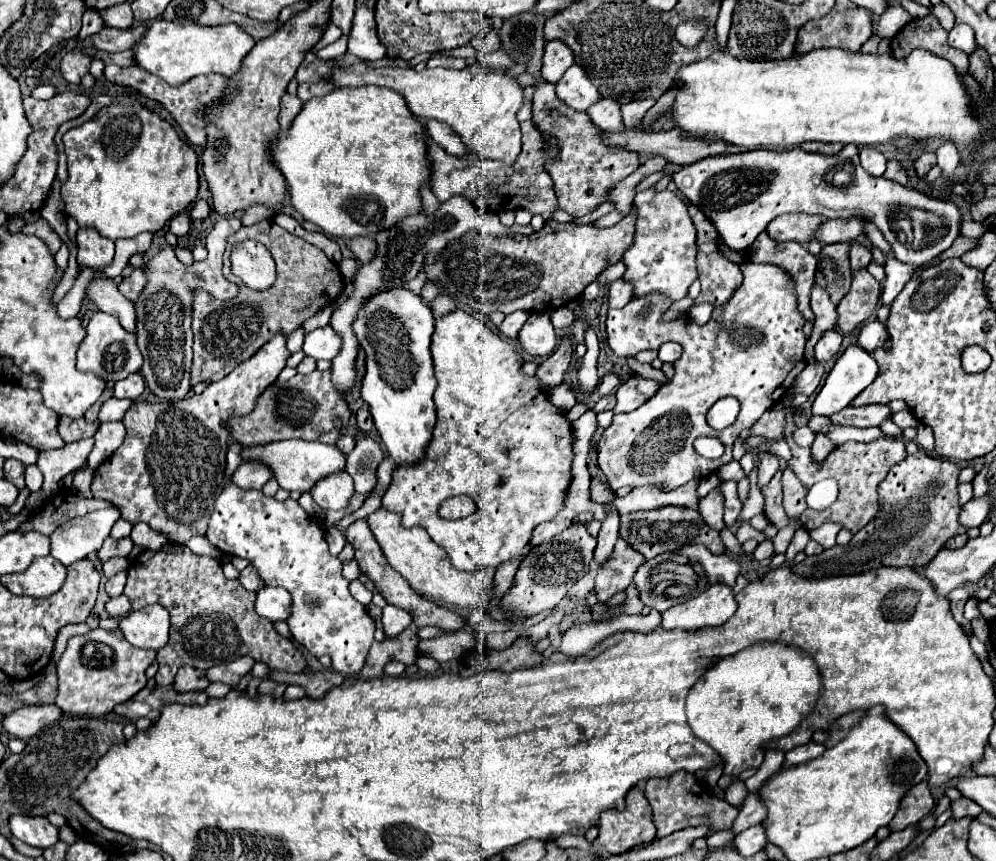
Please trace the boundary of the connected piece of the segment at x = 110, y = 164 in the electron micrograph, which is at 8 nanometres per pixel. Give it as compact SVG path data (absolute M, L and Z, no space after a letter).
M130 94L124 96L124 102L122 96L116 96L96 118L68 130L62 136L62 144L68 158L68 178L62 184L66 214L74 218L80 228L96 228L110 240L134 238L140 232L158 232L172 216L188 210L198 196L198 156L194 148L178 136L170 122L142 106Z

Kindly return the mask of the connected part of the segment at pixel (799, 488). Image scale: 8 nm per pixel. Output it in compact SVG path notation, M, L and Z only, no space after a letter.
M790 468L782 472L782 488L784 488L784 510L790 516L790 520L798 520L798 516L806 508L806 488L796 480L796 474L792 474Z

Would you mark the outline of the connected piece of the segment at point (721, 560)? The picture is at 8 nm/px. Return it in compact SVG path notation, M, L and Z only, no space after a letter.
M686 546L682 554L688 556L690 562L704 568L706 580L710 584L726 584L734 588L736 578L740 576L740 562L730 554L712 554L704 546Z

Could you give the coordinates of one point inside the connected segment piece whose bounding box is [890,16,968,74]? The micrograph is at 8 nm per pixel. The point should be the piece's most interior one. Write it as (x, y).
(926, 33)

